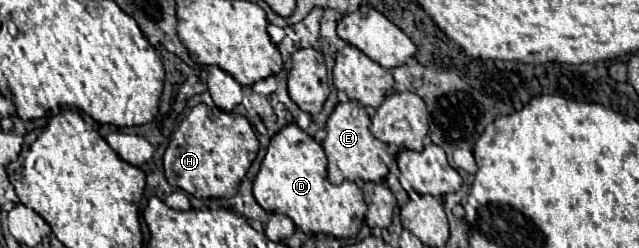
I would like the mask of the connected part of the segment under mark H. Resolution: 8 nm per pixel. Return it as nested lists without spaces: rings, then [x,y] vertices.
[[[201,103],[191,109],[169,141],[163,157],[165,177],[169,185],[183,189],[197,199],[233,197],[251,161],[257,157],[257,151],[259,141],[251,123],[243,115],[233,115]]]

